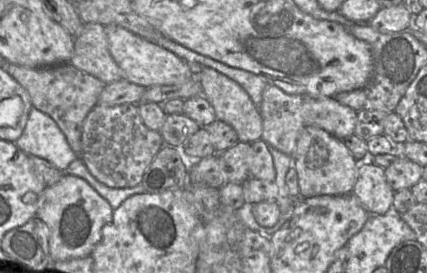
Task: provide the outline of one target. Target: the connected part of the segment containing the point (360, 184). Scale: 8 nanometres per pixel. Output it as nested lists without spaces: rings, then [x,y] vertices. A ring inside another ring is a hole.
[[[360,162],[352,194],[370,215],[393,210],[394,191],[385,178],[385,170],[371,162]]]

